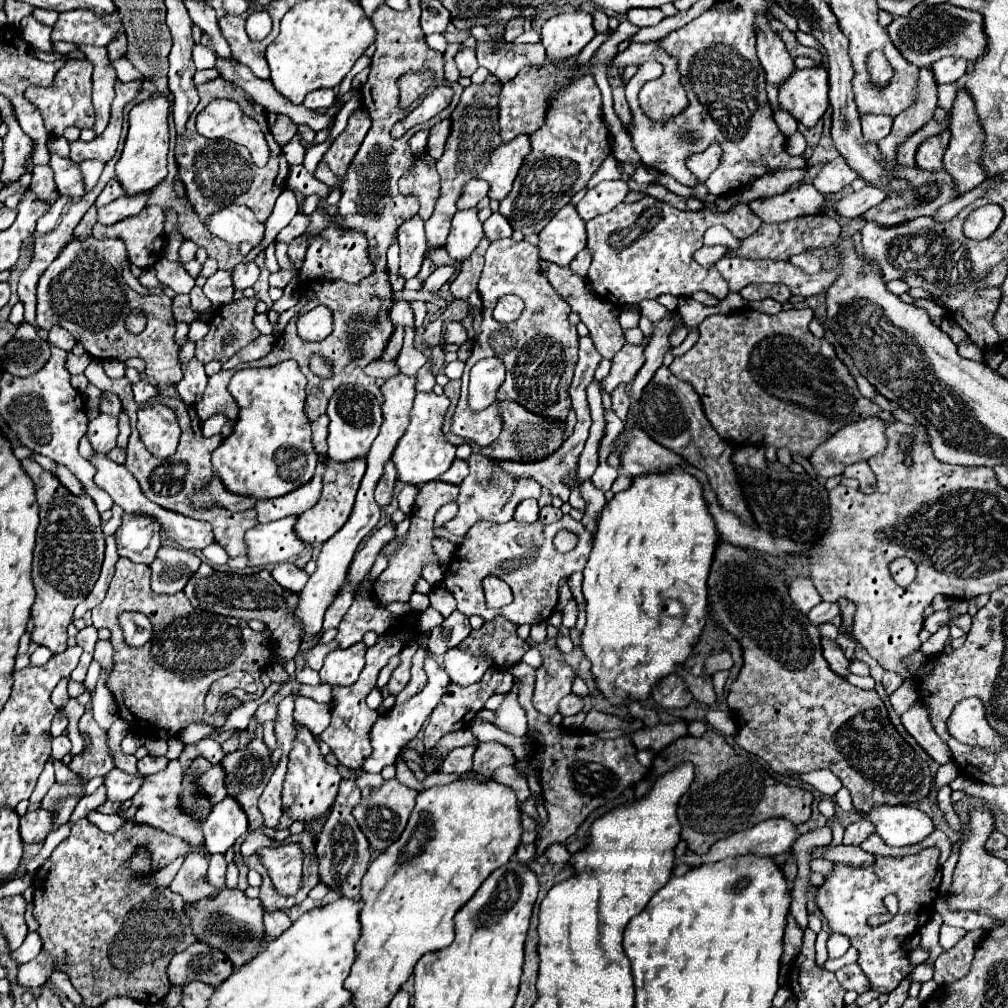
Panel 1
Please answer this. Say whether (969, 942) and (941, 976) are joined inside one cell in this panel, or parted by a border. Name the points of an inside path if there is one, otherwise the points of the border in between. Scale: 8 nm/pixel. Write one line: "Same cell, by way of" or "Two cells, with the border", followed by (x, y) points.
Same cell, by way of (943, 964)

